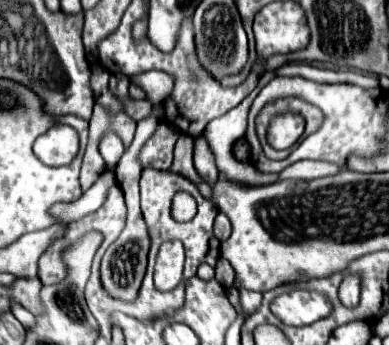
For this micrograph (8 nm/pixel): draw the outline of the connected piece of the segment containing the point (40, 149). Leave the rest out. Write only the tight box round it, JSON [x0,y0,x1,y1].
[34,125,78,167]

